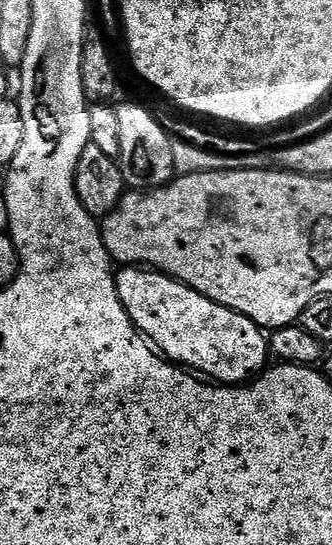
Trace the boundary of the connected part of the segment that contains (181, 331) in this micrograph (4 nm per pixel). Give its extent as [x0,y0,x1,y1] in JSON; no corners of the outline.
[115,267,271,385]

